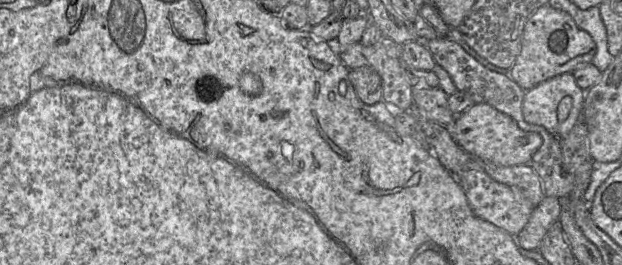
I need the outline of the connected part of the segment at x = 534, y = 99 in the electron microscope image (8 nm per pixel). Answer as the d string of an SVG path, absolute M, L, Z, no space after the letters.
M572 73L559 74L525 92L523 117L529 124L541 126L558 138L563 138L582 119L585 96L586 91L577 85Z

